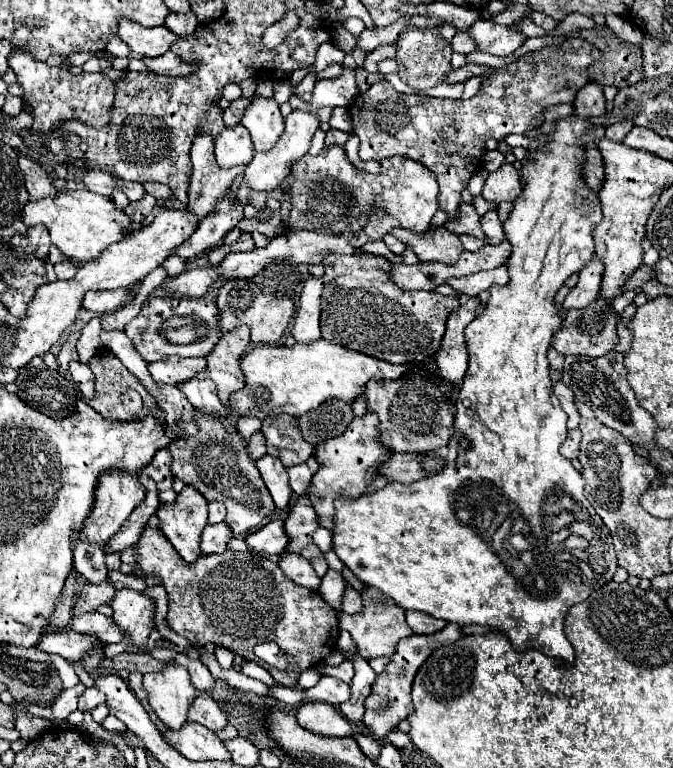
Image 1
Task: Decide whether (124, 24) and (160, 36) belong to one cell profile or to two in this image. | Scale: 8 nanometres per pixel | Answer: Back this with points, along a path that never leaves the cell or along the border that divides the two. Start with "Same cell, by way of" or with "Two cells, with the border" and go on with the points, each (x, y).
Same cell, by way of (159, 36)

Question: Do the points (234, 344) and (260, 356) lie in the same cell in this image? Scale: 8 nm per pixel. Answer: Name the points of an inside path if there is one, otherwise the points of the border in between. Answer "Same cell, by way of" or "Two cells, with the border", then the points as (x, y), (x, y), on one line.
Two cells, with the border (196, 378), (200, 380), (213, 380), (219, 399), (224, 404), (228, 404), (230, 396), (245, 386), (245, 374), (240, 366), (240, 358), (248, 351)

